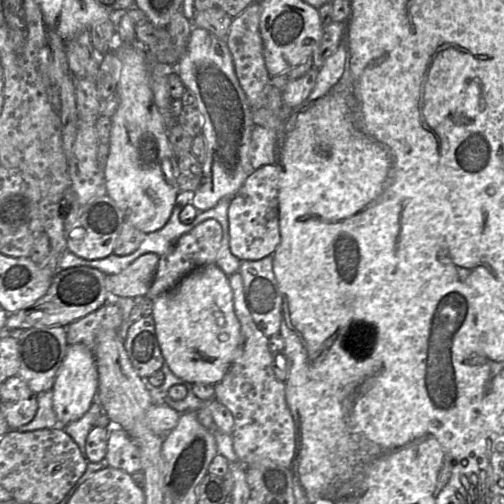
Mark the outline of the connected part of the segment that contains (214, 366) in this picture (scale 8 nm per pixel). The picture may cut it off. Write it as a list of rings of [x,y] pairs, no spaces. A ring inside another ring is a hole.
[[[216,264],[206,265],[185,276],[172,290],[152,300],[151,316],[164,362],[175,376],[188,383],[215,385],[222,380],[231,365],[240,340],[240,323],[234,312],[233,292],[228,277]]]

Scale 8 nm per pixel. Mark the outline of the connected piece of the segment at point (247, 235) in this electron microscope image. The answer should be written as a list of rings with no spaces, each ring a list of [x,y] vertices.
[[[274,164],[253,171],[232,197],[228,208],[229,248],[240,261],[260,260],[272,255],[280,243],[279,171]]]

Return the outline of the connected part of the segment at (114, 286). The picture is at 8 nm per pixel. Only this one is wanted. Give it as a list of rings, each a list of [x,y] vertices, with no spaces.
[[[145,253],[119,274],[106,275],[107,291],[118,297],[145,296],[154,277],[158,261],[157,254]]]

